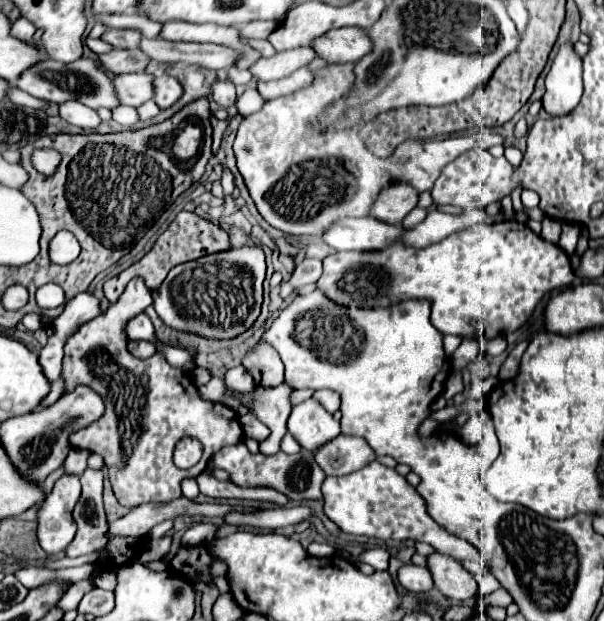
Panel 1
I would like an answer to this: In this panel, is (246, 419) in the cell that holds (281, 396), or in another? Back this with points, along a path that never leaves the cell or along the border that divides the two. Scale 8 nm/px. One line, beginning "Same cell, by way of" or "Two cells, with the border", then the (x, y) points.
Two cells, with the border (250, 411), (263, 424), (266, 424), (270, 430), (269, 437), (264, 442), (259, 443)

